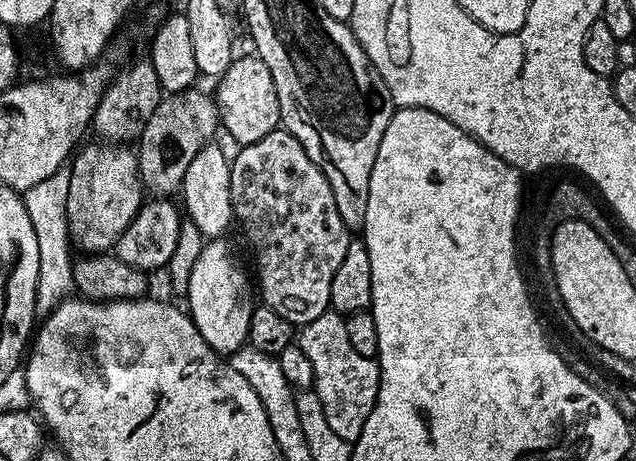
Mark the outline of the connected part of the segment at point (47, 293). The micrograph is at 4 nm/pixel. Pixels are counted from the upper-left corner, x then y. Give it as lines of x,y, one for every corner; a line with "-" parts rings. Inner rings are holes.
59,170
56,174
52,174
52,178
44,178
44,182
36,182
36,186
21,193
24,206
28,210
28,218
32,221
32,230
36,230
36,247
40,250
40,270
34,307
42,314
53,312
57,304
66,300
75,291
75,257
70,256
72,241
70,227
66,221
69,181
69,171

